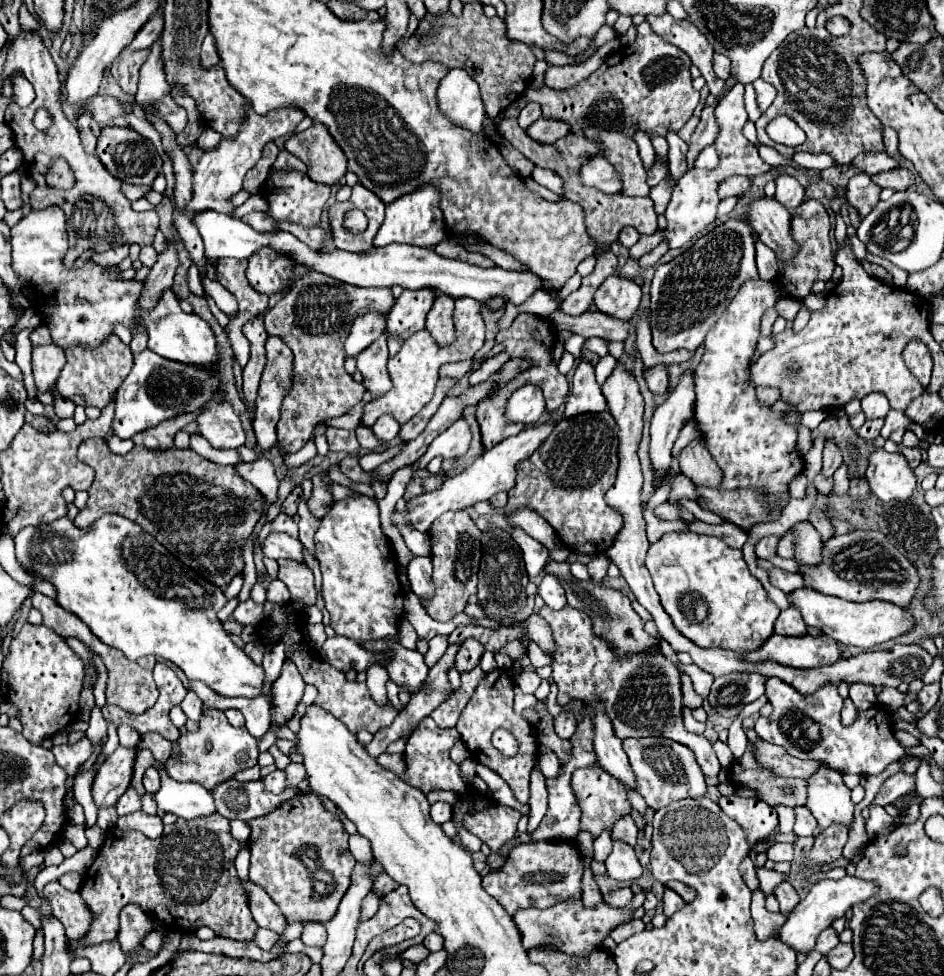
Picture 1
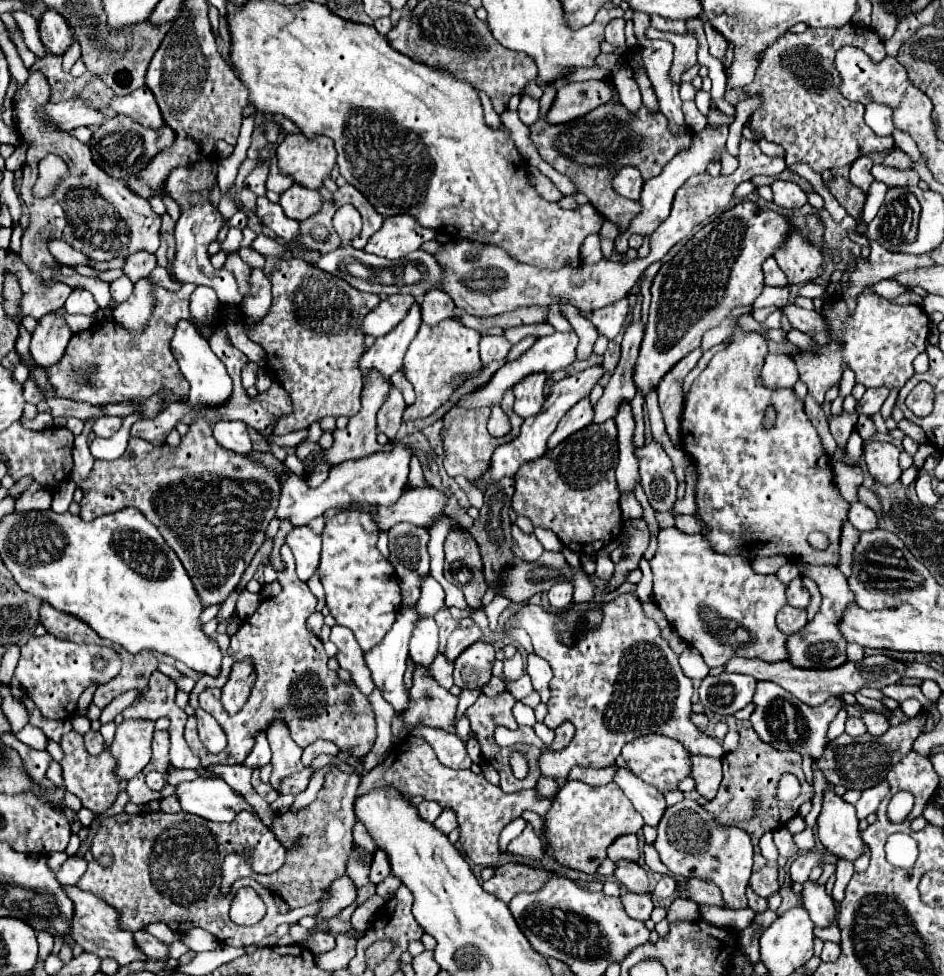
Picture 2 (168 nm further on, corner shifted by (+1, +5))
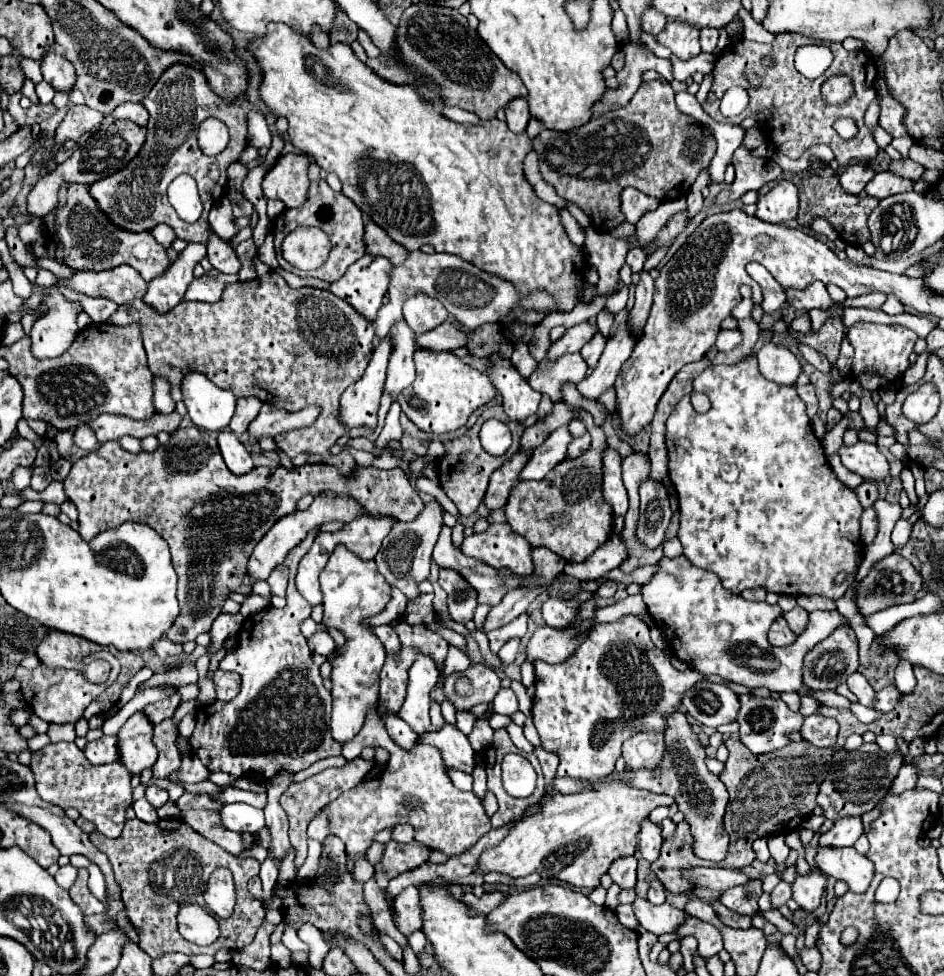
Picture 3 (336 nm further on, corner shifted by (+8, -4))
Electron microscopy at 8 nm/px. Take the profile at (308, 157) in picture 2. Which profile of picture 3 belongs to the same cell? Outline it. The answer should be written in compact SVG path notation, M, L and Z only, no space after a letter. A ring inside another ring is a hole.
M289 152L279 156L263 180L265 196L283 200L287 208L299 208L309 192L309 166L311 160L303 154Z

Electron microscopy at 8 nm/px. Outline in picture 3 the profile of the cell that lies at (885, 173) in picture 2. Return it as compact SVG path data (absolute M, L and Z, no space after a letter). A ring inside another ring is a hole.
M877 172L865 186L865 192L873 198L887 198L891 194L901 194L909 190L913 190L913 182L907 178L895 176L891 172Z

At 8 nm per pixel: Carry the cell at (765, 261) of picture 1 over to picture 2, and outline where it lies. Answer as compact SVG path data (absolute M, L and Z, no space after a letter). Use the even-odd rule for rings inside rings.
M772 257L766 259L766 263L762 265L762 271L766 277L766 285L772 285L772 287L786 287L788 285L786 275L782 273L782 269L778 267L778 263Z

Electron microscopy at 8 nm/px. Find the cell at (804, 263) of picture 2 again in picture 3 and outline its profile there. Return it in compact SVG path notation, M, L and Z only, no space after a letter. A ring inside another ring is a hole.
M811 282L807 288L787 288L785 290L787 302L797 310L811 310L811 308L829 308L833 304L831 296L825 290L823 282Z

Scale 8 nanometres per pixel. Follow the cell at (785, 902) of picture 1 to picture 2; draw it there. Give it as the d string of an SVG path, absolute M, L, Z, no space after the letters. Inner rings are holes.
M762 867L760 871L752 873L750 883L754 893L758 893L760 897L768 897L770 893L778 891L778 869L776 867Z

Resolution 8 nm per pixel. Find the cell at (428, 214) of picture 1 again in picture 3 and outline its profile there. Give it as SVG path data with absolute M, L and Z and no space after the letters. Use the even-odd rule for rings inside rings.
M365 254L355 264L351 264L343 278L333 282L329 290L351 302L355 310L373 322L389 286L391 268L393 264L389 258Z

